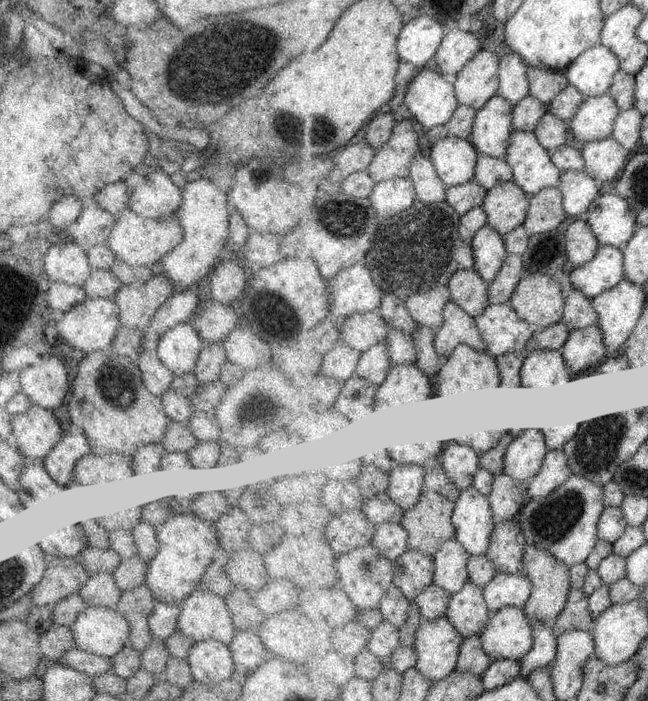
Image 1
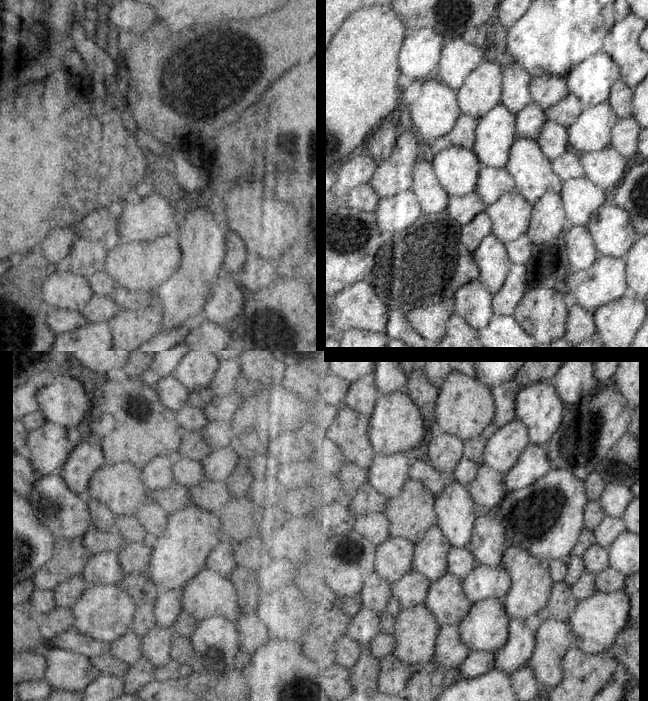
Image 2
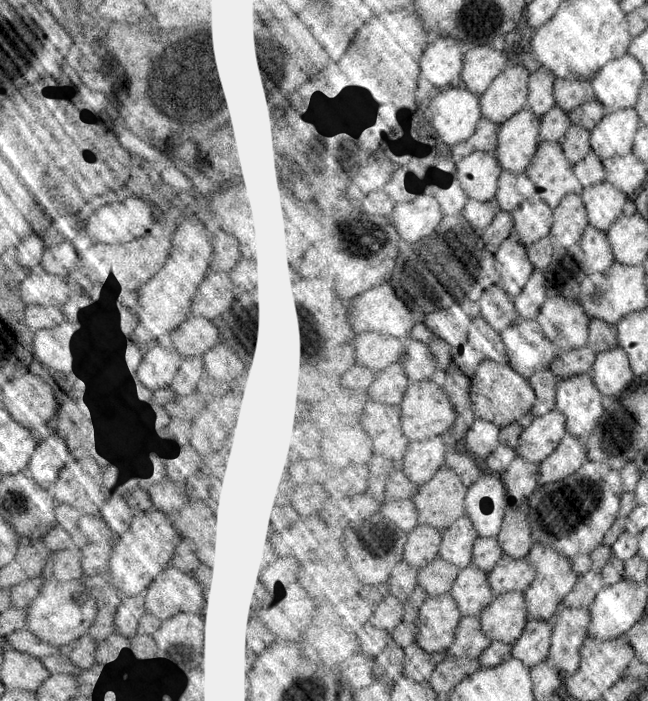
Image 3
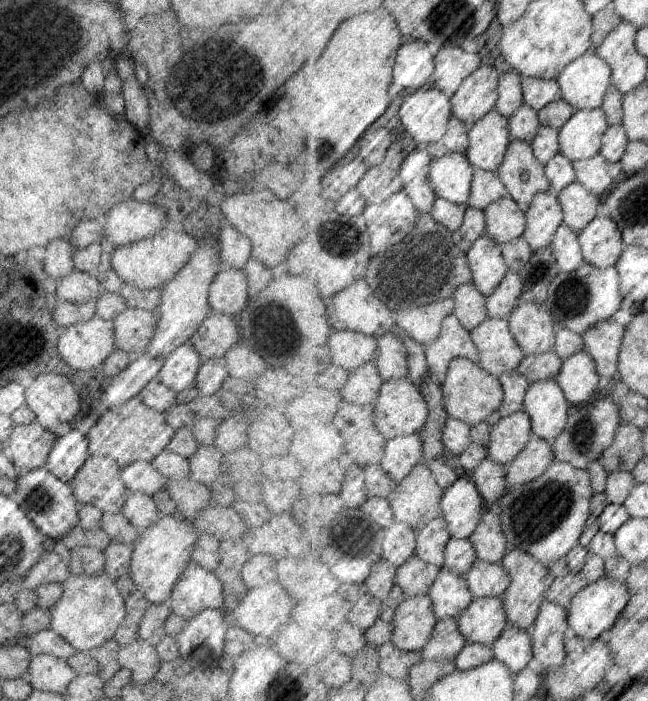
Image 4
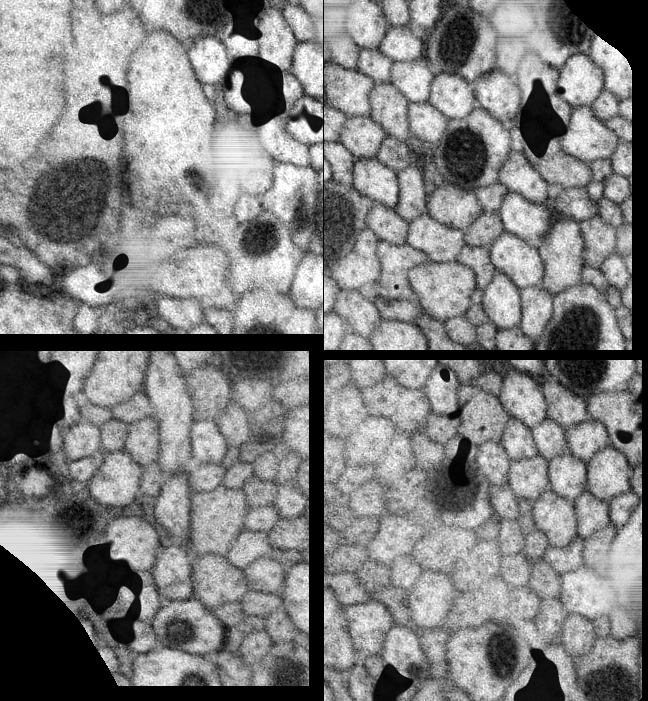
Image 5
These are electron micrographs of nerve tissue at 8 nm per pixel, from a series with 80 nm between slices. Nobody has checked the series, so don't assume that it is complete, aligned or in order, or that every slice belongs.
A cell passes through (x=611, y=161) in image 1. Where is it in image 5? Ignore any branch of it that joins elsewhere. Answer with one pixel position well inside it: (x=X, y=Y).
(x=402, y=43)

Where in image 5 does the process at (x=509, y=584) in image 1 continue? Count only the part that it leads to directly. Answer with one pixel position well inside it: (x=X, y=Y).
(x=587, y=438)

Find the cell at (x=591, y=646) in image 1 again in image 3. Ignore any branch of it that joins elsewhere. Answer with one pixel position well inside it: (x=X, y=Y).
(x=573, y=630)

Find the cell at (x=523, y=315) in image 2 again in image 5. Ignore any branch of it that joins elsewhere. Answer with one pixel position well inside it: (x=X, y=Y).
(x=457, y=205)

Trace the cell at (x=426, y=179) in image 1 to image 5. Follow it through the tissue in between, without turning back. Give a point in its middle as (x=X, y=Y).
(x=273, y=132)

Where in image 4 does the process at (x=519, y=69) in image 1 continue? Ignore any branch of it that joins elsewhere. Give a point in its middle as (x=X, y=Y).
(x=511, y=85)

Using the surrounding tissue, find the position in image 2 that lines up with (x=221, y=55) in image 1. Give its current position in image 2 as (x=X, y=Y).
(x=216, y=65)

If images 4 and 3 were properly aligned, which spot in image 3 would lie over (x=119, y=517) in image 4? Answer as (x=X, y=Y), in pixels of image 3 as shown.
(x=95, y=517)

